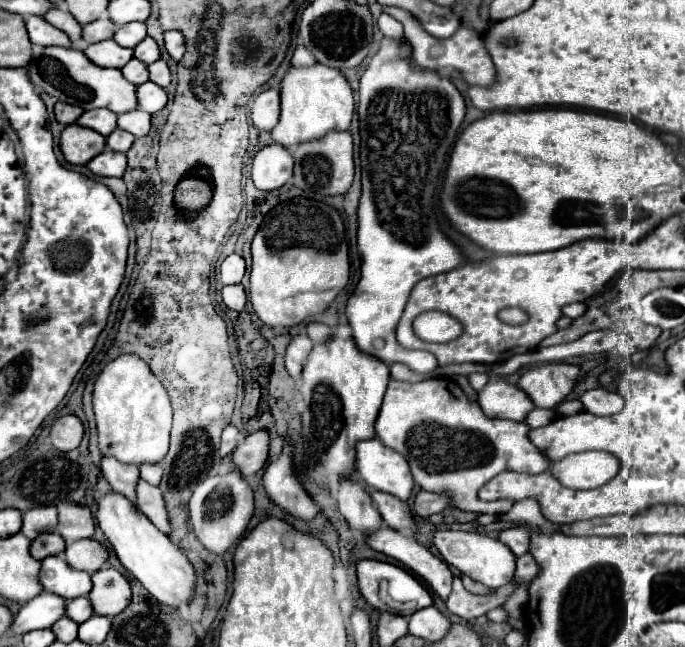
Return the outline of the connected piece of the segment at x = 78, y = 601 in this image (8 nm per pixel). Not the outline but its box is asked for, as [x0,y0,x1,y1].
[66,596,94,624]

